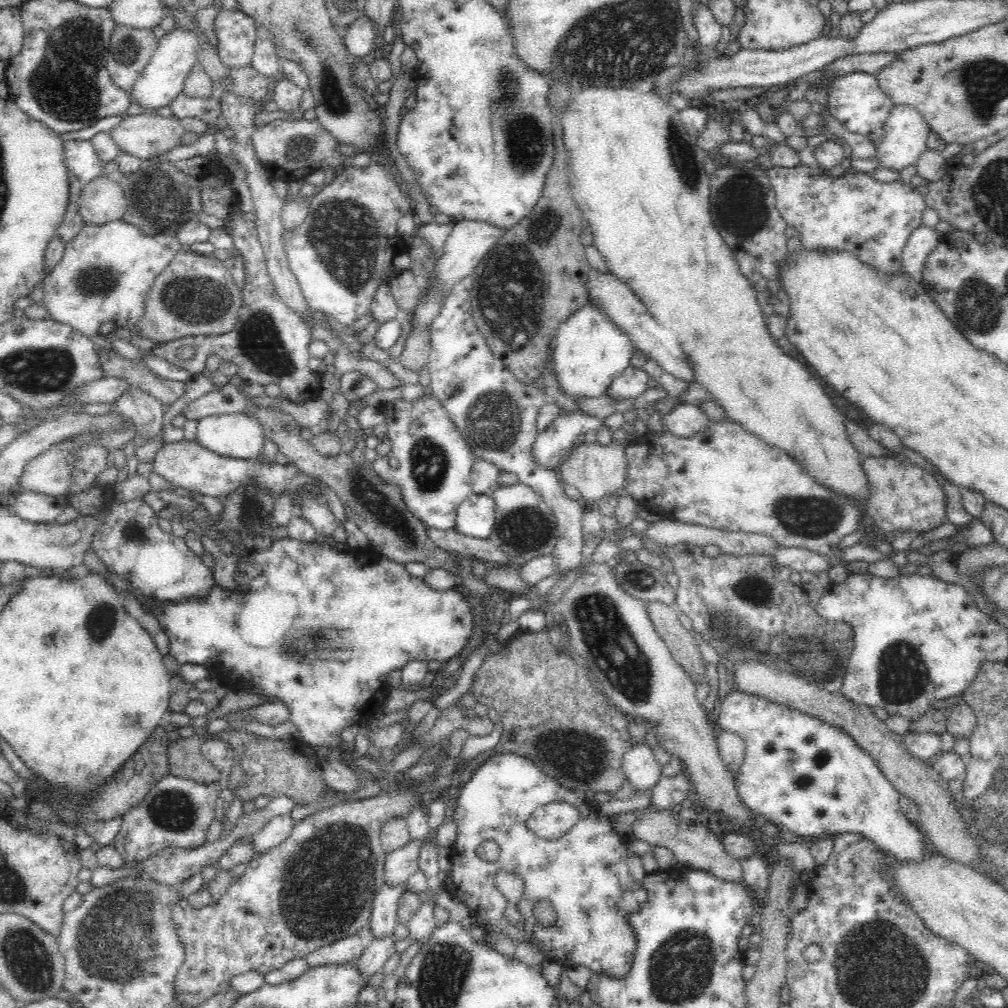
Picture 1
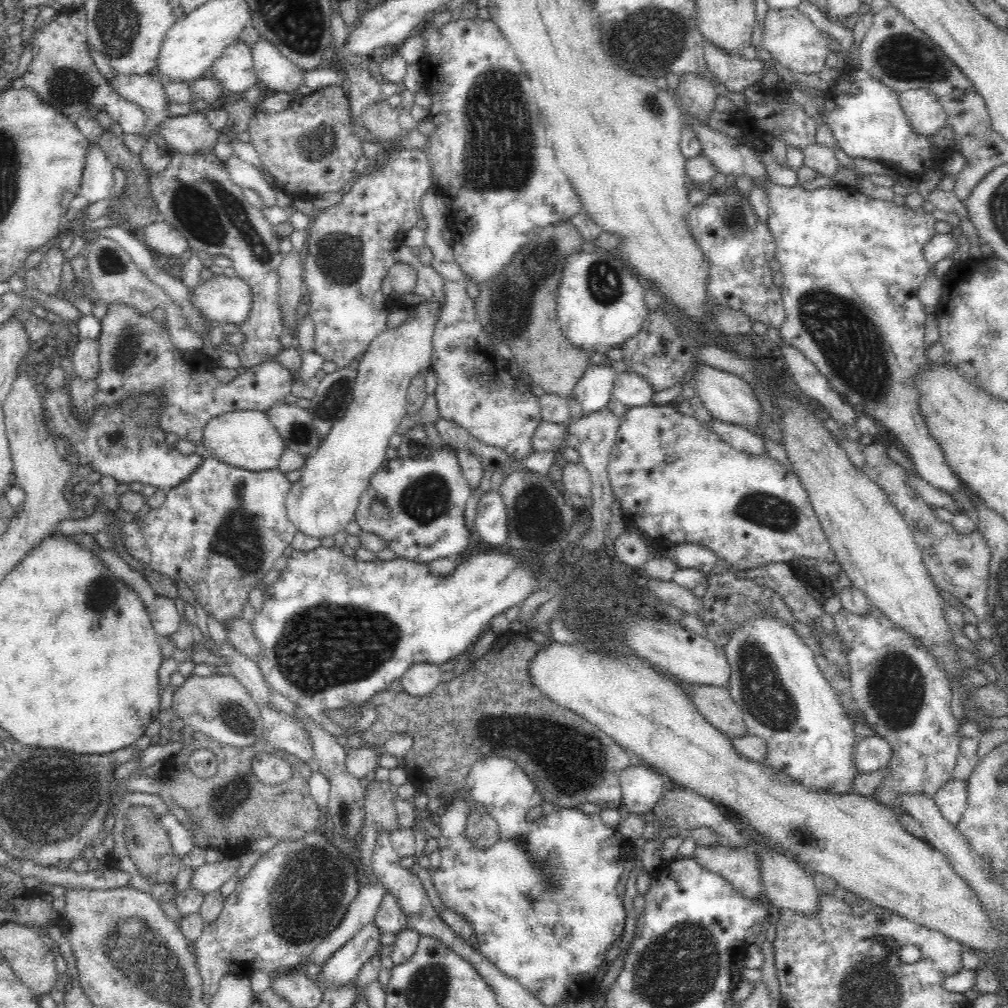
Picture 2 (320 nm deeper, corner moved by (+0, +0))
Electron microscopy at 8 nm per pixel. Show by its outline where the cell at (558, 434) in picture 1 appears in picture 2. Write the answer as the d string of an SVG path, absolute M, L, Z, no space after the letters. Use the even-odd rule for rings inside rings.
M600 360L584 371L569 400L571 418L580 418L607 407L611 399L616 371Z

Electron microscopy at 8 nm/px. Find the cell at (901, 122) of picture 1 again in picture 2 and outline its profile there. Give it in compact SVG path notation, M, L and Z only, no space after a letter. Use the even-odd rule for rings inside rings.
M925 88L899 92L899 103L914 132L934 135L947 124L947 114L934 92Z

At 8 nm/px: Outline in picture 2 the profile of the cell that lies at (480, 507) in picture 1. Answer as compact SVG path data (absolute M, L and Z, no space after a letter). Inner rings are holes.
M499 491L484 493L478 504L474 526L486 544L502 546L508 538L507 508Z

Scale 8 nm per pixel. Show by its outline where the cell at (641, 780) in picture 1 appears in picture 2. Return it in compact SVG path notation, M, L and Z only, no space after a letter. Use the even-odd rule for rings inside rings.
M628 766L619 777L621 800L630 813L649 813L668 787L664 776L647 767Z

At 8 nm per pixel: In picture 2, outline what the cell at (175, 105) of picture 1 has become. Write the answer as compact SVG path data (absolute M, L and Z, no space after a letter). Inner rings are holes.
M114 71L114 77L106 78L106 83L126 100L135 102L142 107L147 123L145 129L140 132L142 137L152 132L160 122L168 118L169 98L164 93L160 82L154 80L148 74L134 75L118 73Z

